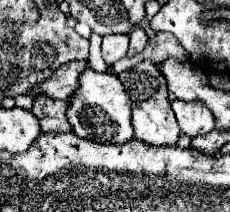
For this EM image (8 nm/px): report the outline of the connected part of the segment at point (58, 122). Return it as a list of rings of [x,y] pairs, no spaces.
[[[39,95],[33,103],[33,113],[39,117],[41,129],[47,133],[71,133],[73,127],[67,119],[67,105],[69,101],[59,99],[47,99],[45,95]]]

